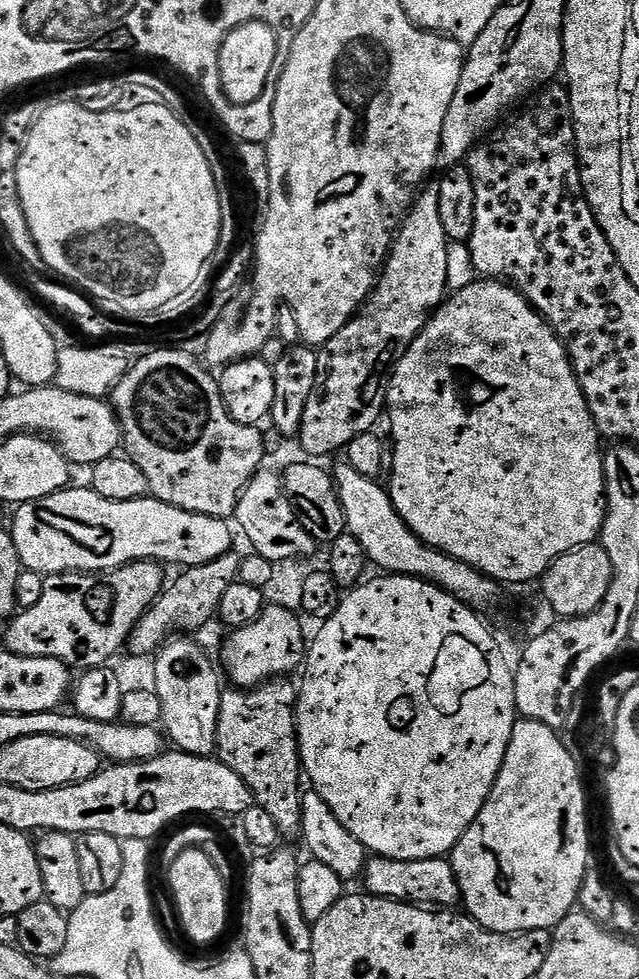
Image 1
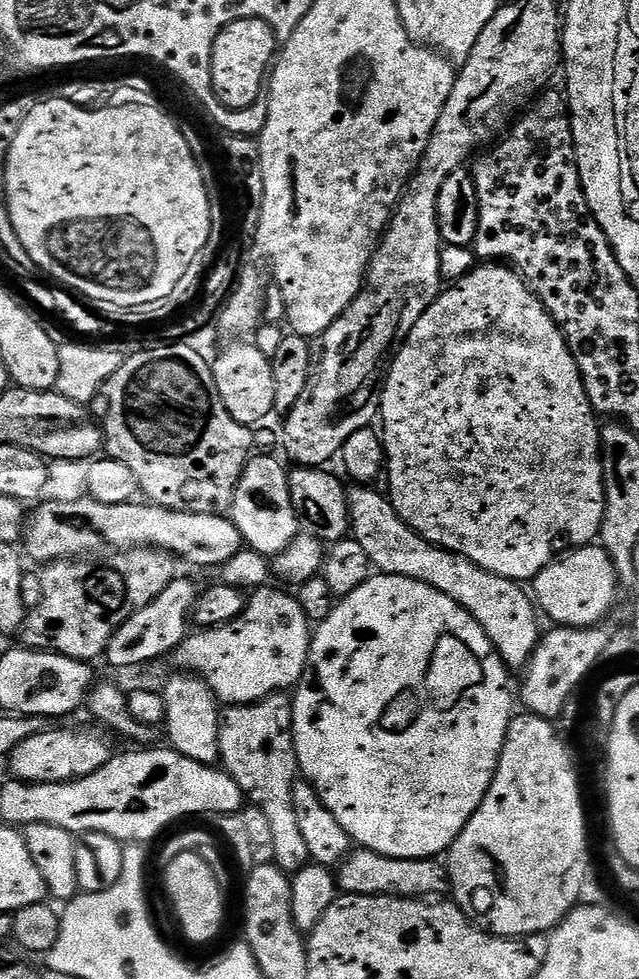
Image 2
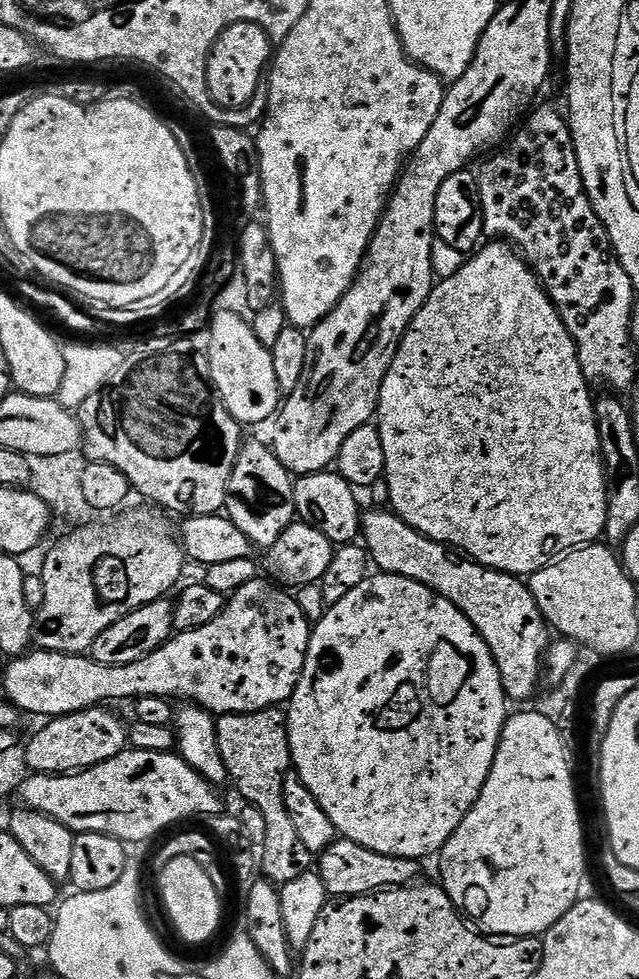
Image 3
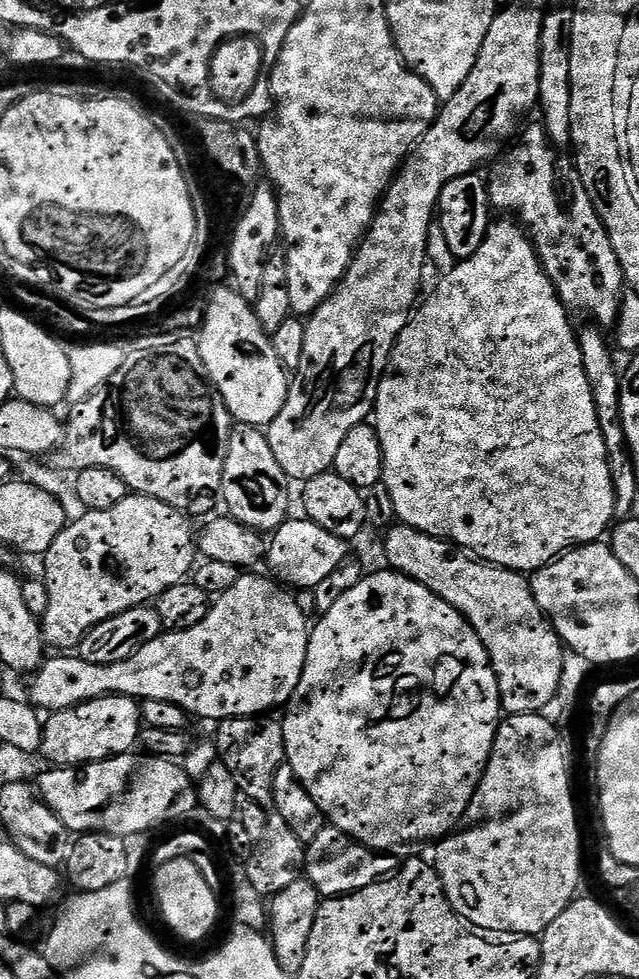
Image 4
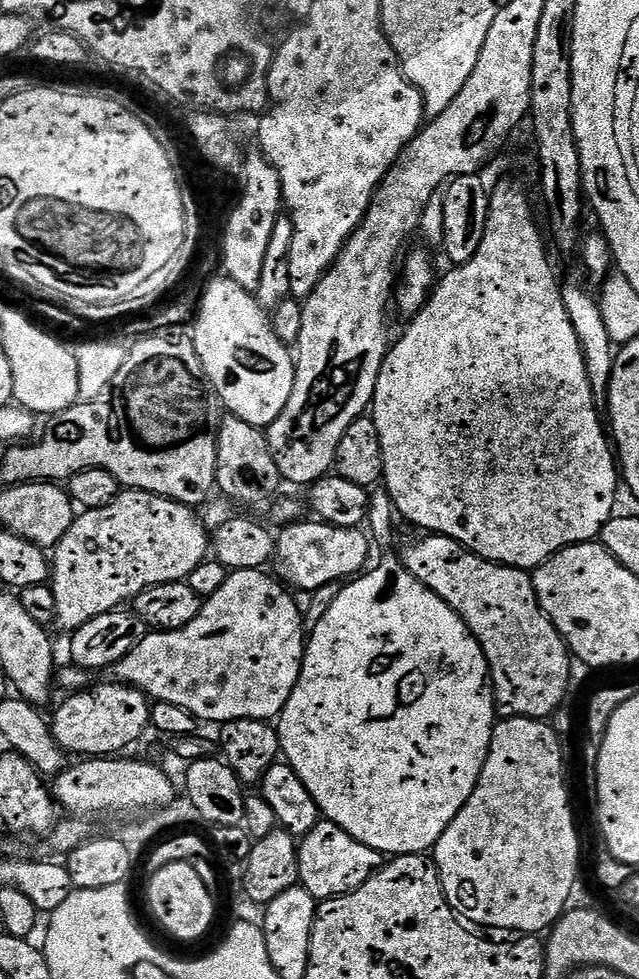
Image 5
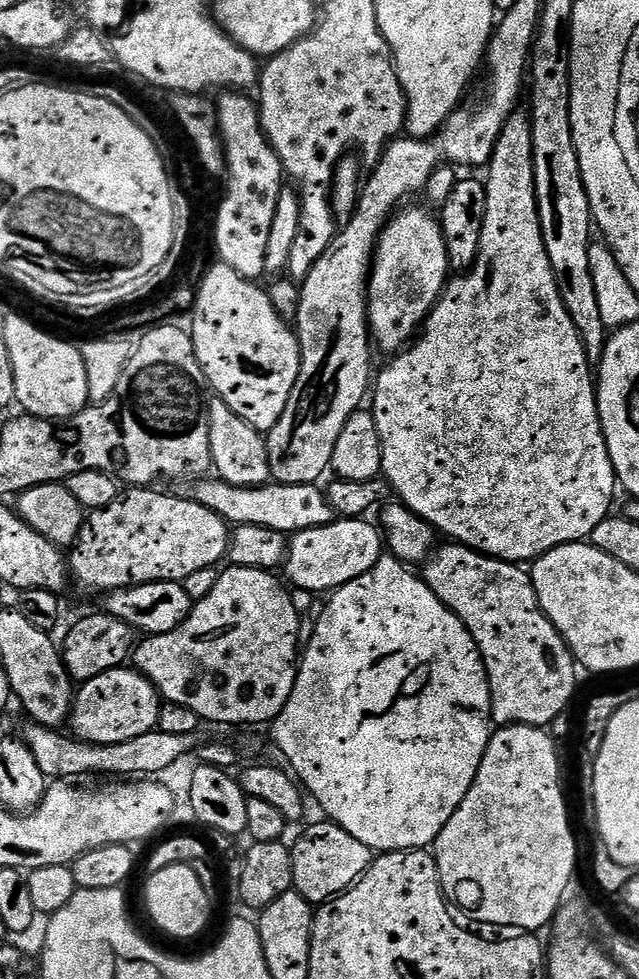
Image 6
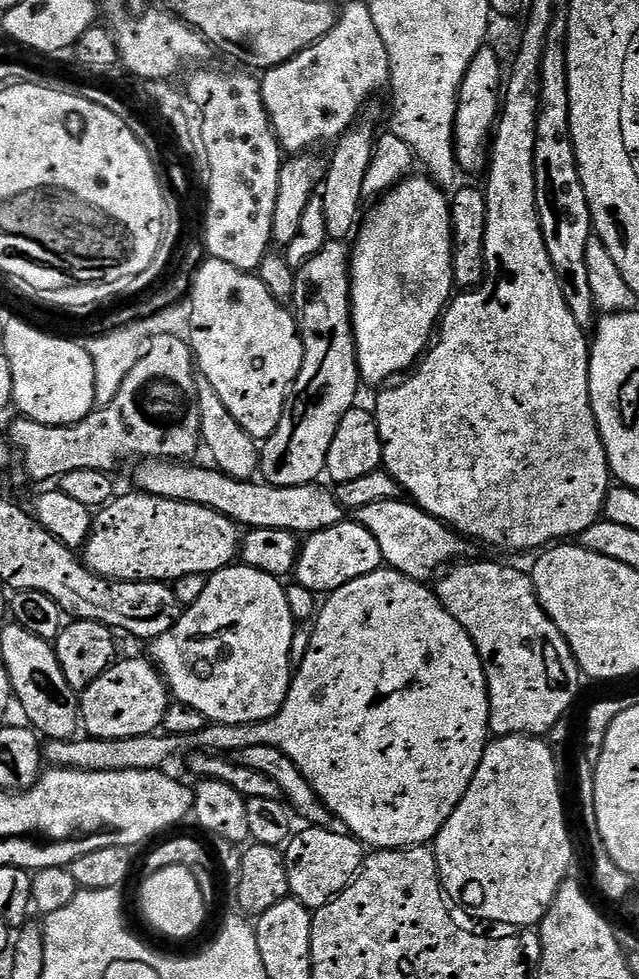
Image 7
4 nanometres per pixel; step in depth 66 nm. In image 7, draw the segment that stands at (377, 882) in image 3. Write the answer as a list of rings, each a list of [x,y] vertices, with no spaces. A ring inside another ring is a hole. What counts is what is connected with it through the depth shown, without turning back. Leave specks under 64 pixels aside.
[[[304,826],[283,849],[289,897],[302,902],[302,906],[310,910],[326,906],[338,894],[342,894],[352,885],[360,867],[364,865],[365,845],[347,831],[336,831],[332,828]]]

